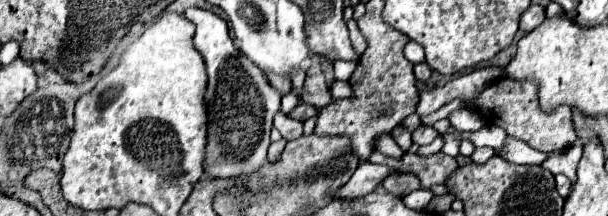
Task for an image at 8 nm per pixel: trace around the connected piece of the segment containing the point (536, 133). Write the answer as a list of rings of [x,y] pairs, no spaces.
[[[506,78],[496,80],[494,84],[490,84],[488,88],[484,88],[474,100],[452,100],[446,106],[442,106],[440,110],[424,116],[424,124],[434,124],[442,118],[448,118],[452,112],[460,110],[460,108],[468,108],[468,110],[476,110],[486,124],[496,124],[502,126],[510,136],[514,136],[516,140],[526,142],[528,146],[540,150],[540,152],[552,152],[552,150],[560,150],[560,148],[568,148],[574,144],[576,140],[576,132],[572,126],[572,112],[568,106],[562,106],[560,110],[554,110],[552,114],[546,114],[540,110],[538,106],[538,96],[536,96],[536,86],[532,82],[512,82]]]

